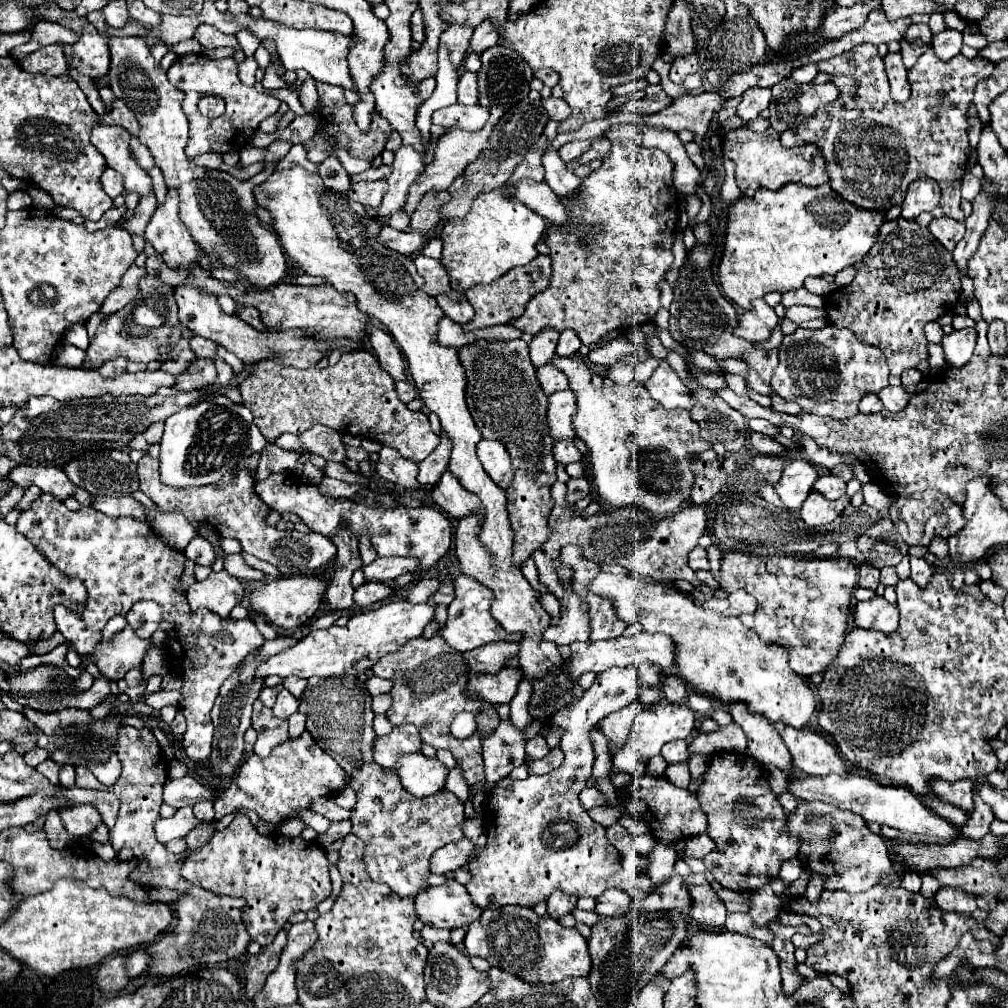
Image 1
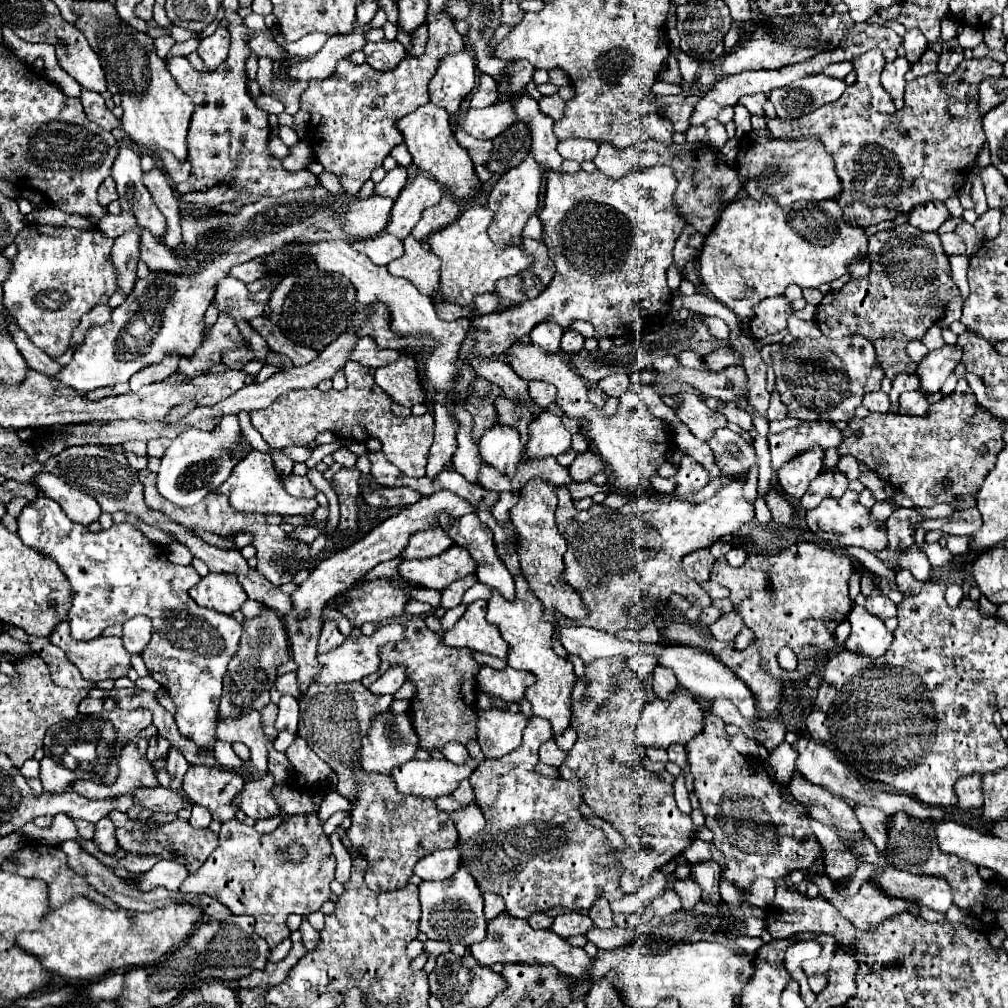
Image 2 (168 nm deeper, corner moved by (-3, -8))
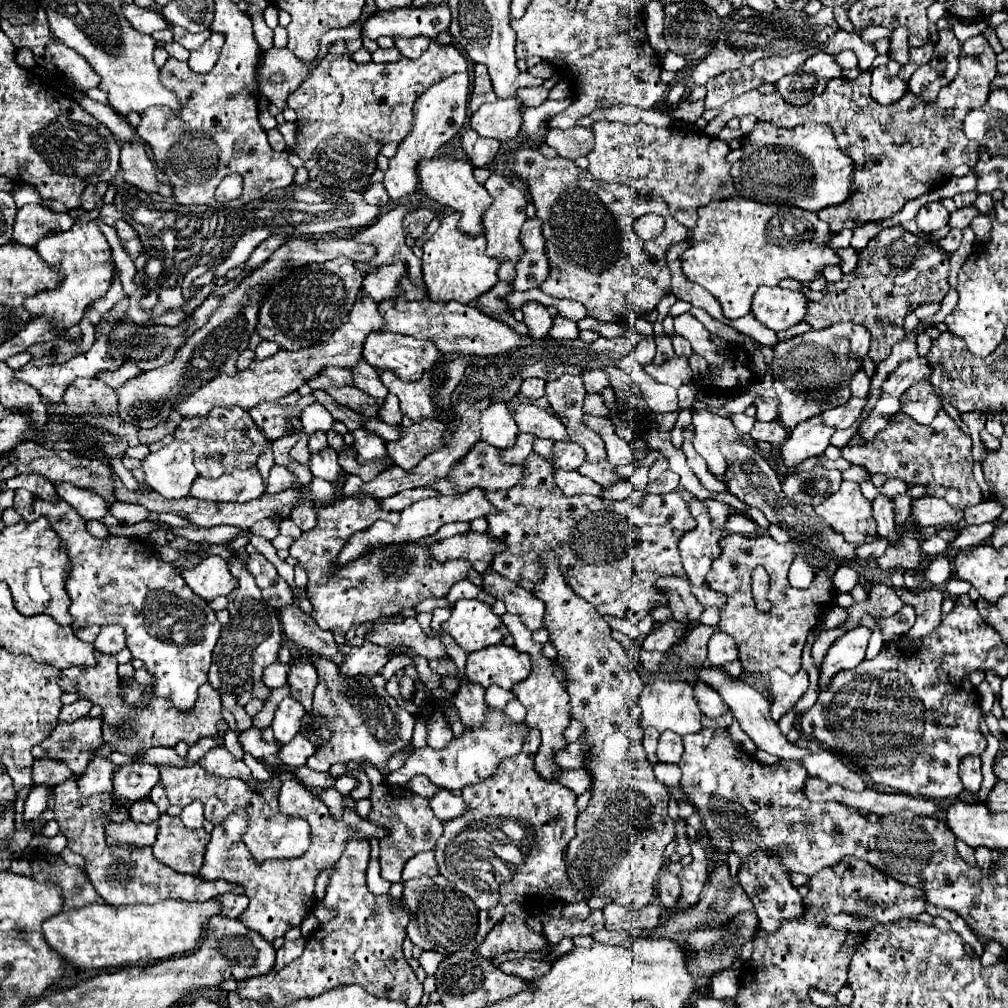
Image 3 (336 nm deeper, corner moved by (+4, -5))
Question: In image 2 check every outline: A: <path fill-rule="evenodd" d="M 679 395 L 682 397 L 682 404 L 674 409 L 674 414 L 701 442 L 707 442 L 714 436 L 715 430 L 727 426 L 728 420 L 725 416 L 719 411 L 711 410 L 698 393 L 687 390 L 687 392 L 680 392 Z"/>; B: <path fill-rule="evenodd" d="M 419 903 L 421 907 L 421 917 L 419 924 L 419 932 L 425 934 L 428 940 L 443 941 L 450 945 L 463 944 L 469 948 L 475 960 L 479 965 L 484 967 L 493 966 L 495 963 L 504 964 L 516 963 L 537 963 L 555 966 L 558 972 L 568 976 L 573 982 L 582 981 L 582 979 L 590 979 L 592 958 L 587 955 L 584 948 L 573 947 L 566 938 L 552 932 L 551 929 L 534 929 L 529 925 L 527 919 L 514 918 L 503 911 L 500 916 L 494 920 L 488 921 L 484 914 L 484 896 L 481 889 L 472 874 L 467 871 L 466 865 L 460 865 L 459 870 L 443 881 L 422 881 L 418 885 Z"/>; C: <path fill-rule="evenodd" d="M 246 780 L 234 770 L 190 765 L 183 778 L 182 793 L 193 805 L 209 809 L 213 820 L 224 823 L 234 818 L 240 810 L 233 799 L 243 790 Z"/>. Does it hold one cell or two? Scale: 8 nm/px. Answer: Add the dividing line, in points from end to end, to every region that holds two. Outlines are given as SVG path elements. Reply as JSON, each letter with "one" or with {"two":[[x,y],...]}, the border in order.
{"A":"one","B":{"two":[[488,921],[485,936],[468,947]]},"C":"one"}

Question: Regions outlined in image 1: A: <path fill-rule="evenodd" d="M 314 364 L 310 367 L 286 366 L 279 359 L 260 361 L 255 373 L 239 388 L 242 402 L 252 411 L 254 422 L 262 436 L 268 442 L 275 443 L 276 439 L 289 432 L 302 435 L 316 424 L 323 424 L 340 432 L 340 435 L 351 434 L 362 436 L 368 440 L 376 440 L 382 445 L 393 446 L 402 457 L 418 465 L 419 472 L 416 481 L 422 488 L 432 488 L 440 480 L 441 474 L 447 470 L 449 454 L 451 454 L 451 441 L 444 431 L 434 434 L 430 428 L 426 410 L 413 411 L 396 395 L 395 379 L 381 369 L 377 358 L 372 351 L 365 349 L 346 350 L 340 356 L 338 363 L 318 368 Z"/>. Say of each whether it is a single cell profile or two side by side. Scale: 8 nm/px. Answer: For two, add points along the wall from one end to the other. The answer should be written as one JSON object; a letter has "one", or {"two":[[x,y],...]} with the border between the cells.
{"A":{"two":[[439,435],[437,446],[417,464]]}}

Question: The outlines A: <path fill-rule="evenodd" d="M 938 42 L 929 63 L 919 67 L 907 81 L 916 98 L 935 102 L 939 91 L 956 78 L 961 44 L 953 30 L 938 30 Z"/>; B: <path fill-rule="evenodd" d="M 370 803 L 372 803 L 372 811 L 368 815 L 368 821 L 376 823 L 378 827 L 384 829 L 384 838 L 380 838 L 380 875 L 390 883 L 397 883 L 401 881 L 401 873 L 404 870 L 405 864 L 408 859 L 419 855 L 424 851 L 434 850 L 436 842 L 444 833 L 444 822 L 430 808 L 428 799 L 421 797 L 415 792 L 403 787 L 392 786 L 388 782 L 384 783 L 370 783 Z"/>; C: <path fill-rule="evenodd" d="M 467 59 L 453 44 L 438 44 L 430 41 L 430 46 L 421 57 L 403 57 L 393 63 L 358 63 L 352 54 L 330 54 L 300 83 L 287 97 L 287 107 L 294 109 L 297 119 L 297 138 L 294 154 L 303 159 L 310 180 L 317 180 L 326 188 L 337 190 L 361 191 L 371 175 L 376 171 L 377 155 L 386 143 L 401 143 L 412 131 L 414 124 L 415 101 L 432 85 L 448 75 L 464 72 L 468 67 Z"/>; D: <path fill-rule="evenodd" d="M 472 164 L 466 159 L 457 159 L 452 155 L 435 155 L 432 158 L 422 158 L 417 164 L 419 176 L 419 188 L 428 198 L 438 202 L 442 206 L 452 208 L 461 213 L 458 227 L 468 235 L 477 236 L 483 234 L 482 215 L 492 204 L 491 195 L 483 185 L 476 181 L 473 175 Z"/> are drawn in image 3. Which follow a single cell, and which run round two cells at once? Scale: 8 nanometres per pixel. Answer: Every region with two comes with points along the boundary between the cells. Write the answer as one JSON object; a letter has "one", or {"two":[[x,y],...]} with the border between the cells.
{"A":"one","B":"one","C":"one","D":"one"}

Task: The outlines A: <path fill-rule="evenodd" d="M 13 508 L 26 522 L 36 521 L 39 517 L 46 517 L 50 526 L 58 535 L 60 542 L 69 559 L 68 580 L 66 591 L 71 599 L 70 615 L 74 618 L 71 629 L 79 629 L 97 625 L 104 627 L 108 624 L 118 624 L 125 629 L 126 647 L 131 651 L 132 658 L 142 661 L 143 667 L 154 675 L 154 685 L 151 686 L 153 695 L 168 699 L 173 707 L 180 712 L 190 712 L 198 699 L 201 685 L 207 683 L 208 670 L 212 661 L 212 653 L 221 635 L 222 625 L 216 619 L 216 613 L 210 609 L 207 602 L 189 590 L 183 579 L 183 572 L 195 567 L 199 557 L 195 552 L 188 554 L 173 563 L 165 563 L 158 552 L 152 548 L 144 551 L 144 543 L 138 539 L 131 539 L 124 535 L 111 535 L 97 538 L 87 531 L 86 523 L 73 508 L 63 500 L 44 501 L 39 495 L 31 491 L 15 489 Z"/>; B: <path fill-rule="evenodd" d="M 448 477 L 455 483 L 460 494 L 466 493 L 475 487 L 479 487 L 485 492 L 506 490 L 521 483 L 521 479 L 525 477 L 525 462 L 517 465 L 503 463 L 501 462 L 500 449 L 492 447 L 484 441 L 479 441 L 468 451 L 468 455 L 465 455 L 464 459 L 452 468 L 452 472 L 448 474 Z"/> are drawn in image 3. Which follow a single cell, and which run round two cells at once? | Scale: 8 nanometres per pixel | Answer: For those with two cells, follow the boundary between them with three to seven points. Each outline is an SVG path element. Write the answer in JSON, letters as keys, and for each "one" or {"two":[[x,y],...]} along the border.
{"A":"one","B":"one"}

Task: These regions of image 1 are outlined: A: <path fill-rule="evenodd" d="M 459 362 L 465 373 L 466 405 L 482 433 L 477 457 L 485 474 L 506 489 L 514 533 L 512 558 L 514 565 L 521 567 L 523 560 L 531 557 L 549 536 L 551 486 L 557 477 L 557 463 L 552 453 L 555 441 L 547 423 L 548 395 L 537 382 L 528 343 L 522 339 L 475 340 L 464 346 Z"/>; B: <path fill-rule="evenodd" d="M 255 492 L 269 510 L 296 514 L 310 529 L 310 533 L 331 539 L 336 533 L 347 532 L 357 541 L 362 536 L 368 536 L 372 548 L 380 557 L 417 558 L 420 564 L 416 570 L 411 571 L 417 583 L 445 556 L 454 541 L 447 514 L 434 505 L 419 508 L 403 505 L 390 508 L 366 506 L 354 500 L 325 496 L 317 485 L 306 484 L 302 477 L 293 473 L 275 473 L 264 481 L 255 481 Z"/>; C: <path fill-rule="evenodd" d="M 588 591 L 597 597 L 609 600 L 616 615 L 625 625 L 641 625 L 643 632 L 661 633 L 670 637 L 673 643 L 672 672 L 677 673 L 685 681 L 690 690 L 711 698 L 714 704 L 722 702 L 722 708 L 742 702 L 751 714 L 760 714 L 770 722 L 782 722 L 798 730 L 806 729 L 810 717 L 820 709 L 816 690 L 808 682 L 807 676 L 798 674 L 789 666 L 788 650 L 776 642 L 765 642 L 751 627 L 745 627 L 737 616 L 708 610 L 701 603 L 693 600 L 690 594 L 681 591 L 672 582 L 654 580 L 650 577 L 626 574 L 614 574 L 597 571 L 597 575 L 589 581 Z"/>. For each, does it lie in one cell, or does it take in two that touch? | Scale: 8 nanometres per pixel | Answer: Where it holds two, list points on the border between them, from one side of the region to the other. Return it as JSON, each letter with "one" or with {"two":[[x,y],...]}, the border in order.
{"A":{"two":[[482,437],[497,440],[507,451],[512,469],[512,479],[506,489]]},"B":"one","C":"one"}

